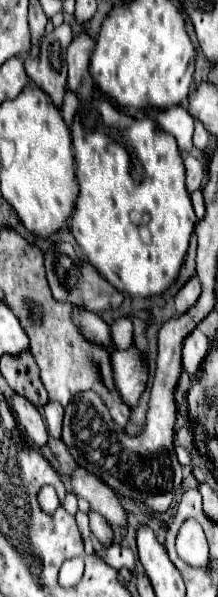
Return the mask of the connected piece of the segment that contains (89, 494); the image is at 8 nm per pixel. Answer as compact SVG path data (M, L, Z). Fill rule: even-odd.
M76 468L74 478L72 478L72 488L76 496L82 496L90 502L92 510L102 514L110 524L116 524L120 528L126 528L128 524L128 512L122 508L118 494L98 480L94 474L90 474L84 468Z

